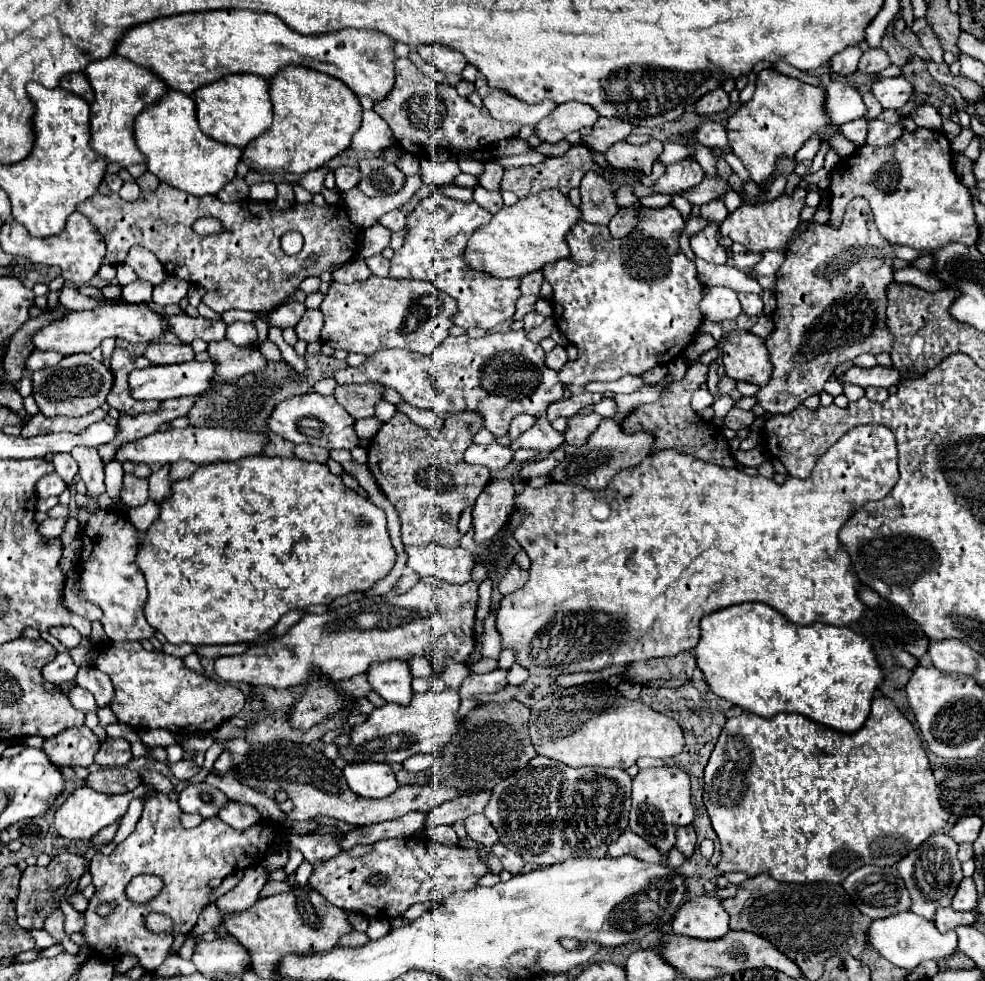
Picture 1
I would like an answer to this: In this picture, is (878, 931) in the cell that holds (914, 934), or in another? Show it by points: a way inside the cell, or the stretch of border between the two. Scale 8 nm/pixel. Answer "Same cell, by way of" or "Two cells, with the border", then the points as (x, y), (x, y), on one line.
Same cell, by way of (896, 931)

